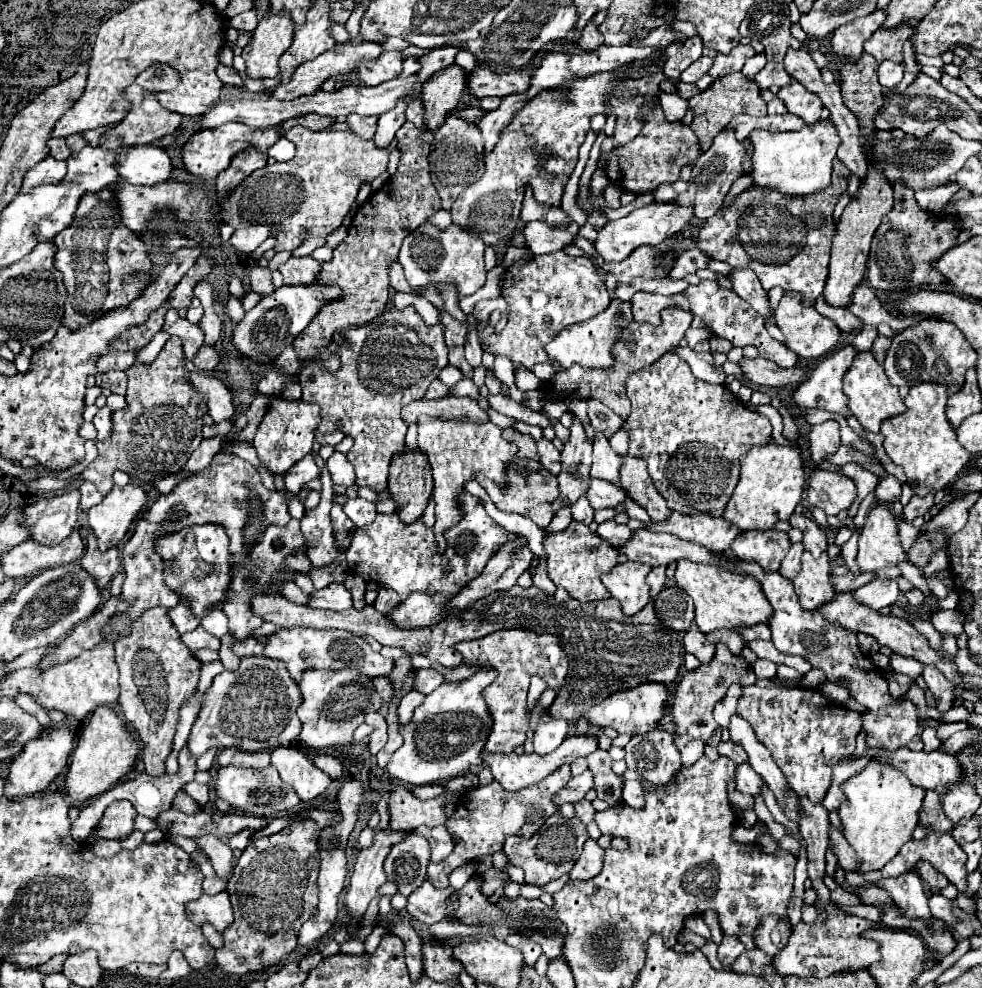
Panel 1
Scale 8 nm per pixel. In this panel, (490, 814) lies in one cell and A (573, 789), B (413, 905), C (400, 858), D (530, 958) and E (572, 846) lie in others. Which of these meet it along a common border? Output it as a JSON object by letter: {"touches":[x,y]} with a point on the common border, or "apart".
{"A":{"touches":[556,793]},"B":{"touches":[435,886]},"C":{"touches":[426,871]},"D":"apart","E":{"touches":[531,835]}}

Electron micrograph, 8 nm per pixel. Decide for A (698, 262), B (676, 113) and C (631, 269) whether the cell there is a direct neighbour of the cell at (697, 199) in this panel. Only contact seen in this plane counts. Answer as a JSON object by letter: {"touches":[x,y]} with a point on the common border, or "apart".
{"A":"apart","B":"apart","C":"apart"}

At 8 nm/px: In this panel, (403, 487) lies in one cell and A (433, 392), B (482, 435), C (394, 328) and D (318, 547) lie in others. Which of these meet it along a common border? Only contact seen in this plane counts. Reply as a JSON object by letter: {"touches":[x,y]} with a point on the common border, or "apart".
{"A":"apart","B":{"touches":[430,468]},"C":{"touches":[388,468]},"D":"apart"}

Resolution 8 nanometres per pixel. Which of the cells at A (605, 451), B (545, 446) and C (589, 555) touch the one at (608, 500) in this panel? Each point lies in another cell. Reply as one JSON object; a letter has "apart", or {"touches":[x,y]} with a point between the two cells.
{"A":{"touches":[605,480]},"B":"apart","C":"apart"}

